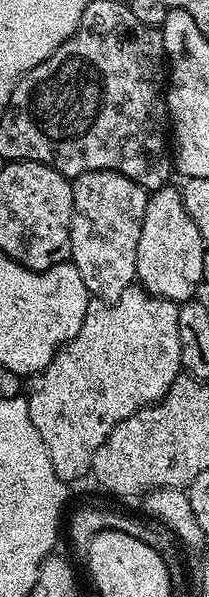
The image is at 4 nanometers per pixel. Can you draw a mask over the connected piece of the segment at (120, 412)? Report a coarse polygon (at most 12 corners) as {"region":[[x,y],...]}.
{"region":[[91,302],[28,410],[56,477],[182,371],[179,304]]}

